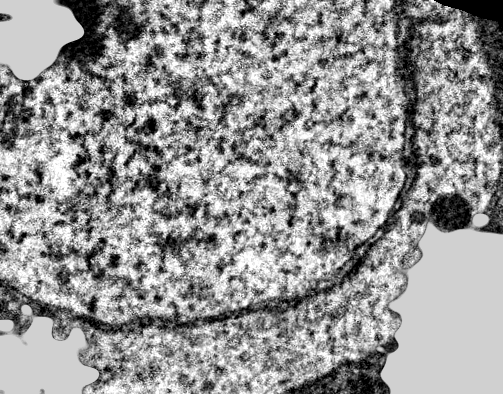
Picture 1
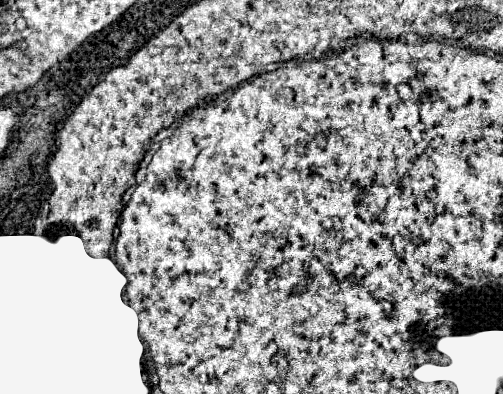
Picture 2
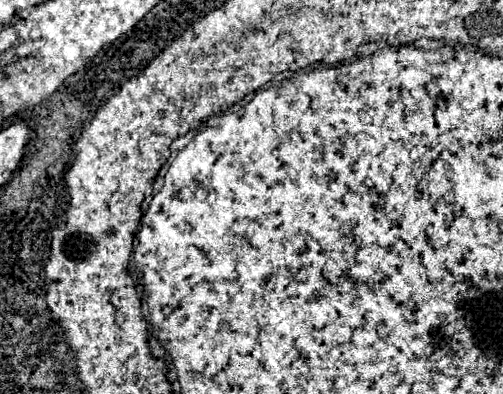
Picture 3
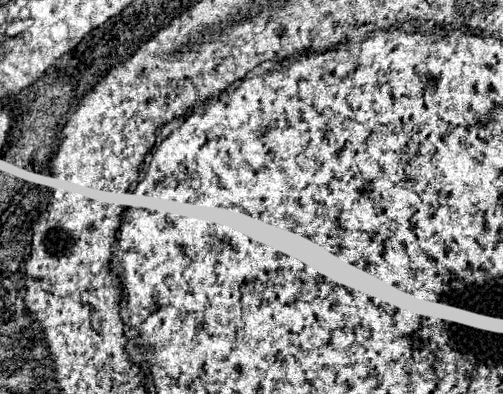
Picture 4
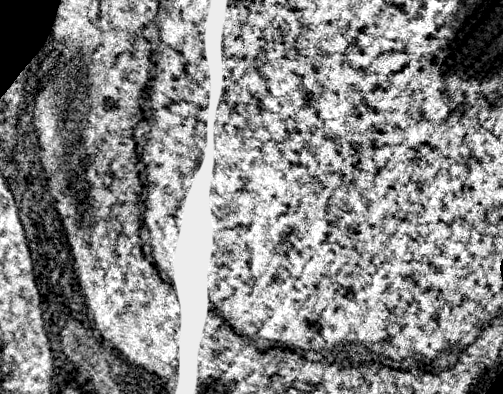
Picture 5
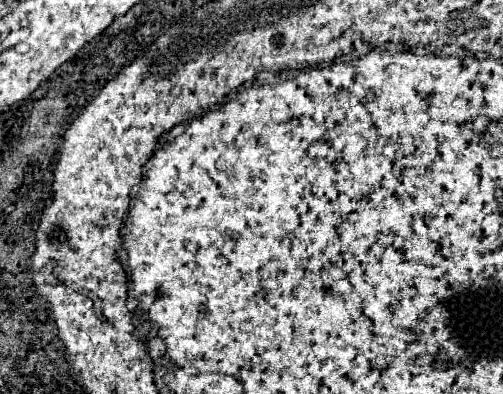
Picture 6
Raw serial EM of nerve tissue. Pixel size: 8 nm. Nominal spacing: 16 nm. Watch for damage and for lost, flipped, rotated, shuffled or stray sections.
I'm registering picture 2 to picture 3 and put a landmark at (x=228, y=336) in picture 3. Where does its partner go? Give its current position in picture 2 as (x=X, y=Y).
(x=208, y=329)

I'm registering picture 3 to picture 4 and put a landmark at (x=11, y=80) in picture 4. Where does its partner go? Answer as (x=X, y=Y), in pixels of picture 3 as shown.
(x=25, y=99)

